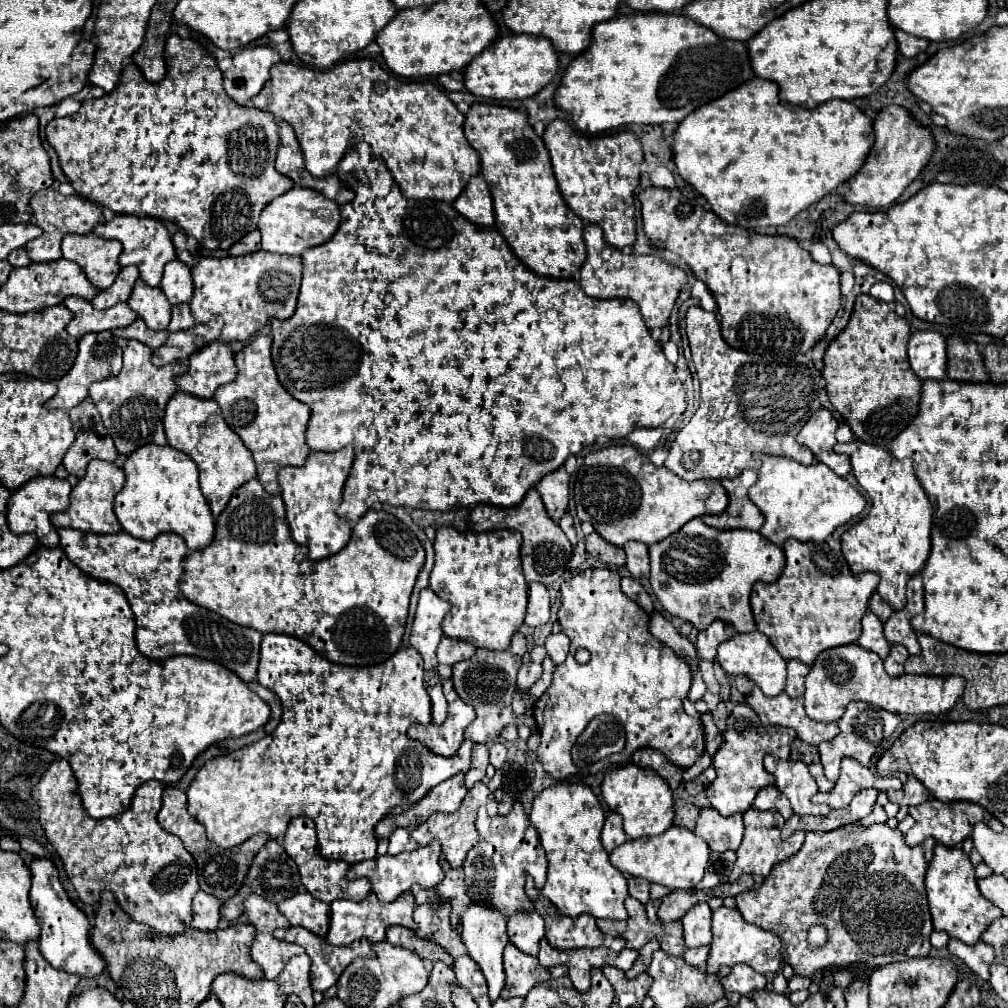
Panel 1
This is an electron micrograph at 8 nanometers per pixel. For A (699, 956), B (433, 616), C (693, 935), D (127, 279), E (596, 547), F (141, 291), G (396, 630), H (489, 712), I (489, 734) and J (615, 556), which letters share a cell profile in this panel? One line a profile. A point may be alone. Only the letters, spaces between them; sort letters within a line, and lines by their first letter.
A
B
C
D
E J
F
G
H I

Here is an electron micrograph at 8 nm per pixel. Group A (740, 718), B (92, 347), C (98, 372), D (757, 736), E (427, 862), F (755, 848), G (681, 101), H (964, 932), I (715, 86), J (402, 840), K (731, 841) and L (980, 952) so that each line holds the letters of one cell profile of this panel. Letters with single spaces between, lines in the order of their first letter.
A D
B C
E
F
G I
H
J
K
L

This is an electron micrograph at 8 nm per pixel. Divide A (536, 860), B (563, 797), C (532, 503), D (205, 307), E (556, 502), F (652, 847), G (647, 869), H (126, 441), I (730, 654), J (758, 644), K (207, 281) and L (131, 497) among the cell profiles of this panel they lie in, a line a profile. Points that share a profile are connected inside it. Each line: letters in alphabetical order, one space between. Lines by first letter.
A
B
C
D K
E
F G
H
I J
L

